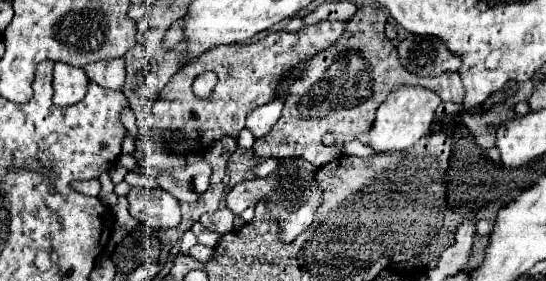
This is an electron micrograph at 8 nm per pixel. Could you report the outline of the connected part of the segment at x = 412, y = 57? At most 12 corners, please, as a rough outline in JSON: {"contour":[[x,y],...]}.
{"contour":[[410,34],[400,62],[418,76],[456,72],[460,58],[440,38]]}

